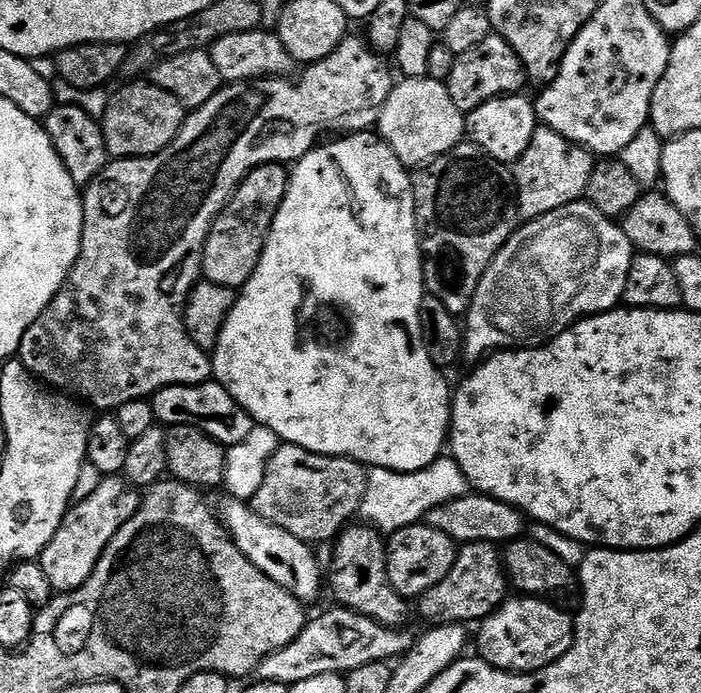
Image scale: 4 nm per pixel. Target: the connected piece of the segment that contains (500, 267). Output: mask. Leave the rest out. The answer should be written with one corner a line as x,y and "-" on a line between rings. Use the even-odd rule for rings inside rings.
577,202
567,204
565,208
559,208
553,212
548,212
545,216
540,216
536,220
527,221
523,226
517,227
516,233
502,246
502,250
492,261
491,266
486,270
486,274
480,280
480,285
475,294
472,295
472,304
468,308
466,317
466,327
464,333
463,355
472,359
472,362
480,362
489,354
495,354
505,350
522,348
543,348
549,340
558,338
567,328
571,328
578,320
590,316
599,316
601,312
613,311
623,301
626,290
626,278
630,274
634,249
630,238
626,238
623,227
613,217
604,216
600,211
587,202

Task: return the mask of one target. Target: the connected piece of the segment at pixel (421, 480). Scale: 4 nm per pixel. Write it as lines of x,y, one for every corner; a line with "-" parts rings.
442,456
422,471
416,472
368,468
366,498
362,498
358,516
363,523
375,528
377,532
391,534
412,524
421,523
430,510
467,495
469,490
470,485
465,474
450,456

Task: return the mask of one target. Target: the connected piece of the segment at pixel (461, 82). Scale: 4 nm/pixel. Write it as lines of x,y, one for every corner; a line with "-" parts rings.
495,34
486,38
486,42
478,46
478,50
456,57
447,80
448,93
450,98
454,98
454,106
458,106
458,110
465,114
499,96
515,96
523,93
524,84
526,85
524,67
518,54
514,54
510,42

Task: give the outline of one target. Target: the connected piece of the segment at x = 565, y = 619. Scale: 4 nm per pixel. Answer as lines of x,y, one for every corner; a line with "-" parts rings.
509,598
496,612
491,612
479,625
480,633
475,633
474,648
478,651
479,659
484,660
490,666
494,666
503,672
513,674
535,674
541,672
546,666
550,666
558,658
562,658
572,648
576,637
576,625
571,615
567,616
560,608
555,608
555,603
544,598

